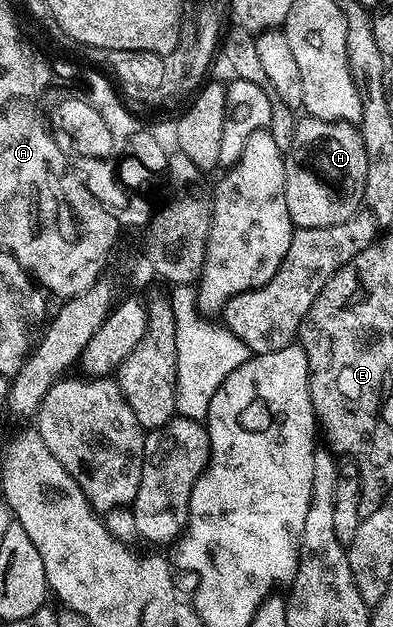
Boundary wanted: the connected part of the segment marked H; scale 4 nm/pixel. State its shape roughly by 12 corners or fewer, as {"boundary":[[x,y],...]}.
{"boundary":[[298,118],[284,152],[294,228],[362,210],[367,149],[354,124]]}

